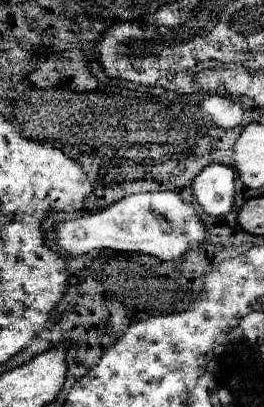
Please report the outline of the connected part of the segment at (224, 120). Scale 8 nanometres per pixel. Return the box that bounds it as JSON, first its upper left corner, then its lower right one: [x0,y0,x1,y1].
[201,96,243,130]

